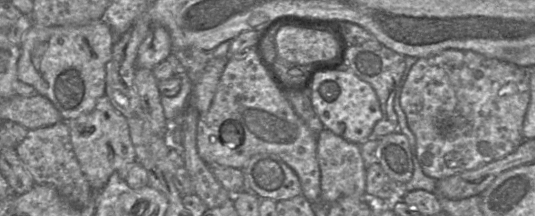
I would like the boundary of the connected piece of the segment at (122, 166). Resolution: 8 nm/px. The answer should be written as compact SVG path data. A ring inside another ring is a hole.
M104 94L94 108L75 119L62 120L69 127L71 143L93 192L93 199L107 184L112 173L117 172L126 179L129 168L137 162L126 118L111 104Z

